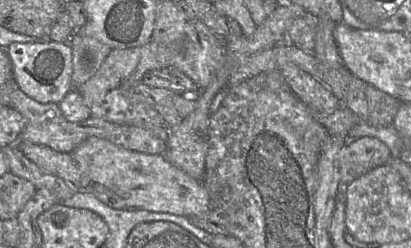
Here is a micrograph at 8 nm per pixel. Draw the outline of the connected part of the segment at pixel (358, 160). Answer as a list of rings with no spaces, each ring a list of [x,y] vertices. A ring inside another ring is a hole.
[[[363,137],[345,145],[338,153],[340,182],[348,185],[391,158],[389,148],[374,137]]]

